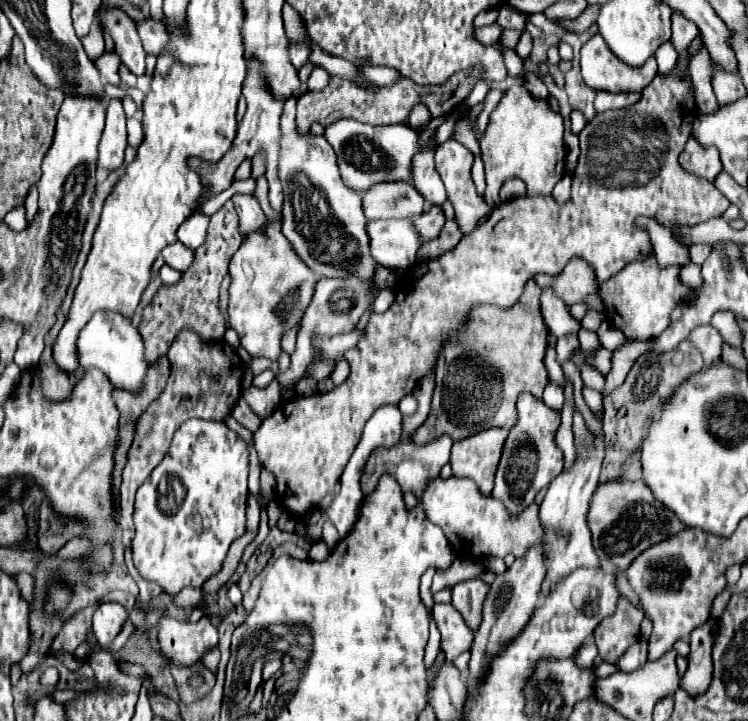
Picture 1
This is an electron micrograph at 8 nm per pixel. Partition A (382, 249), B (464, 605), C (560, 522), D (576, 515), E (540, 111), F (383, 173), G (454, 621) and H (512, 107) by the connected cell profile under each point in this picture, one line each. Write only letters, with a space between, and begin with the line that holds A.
A
B
C D
E H
F
G

